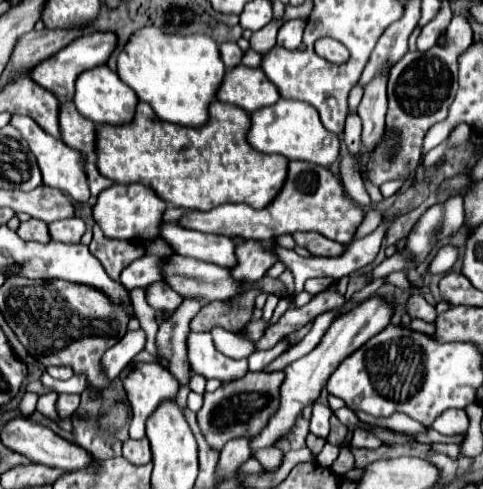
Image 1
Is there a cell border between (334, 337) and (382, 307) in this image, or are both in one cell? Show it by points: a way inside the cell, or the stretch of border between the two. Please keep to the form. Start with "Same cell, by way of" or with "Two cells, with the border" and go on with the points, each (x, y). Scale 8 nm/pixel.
Same cell, by way of (334, 332), (375, 303)

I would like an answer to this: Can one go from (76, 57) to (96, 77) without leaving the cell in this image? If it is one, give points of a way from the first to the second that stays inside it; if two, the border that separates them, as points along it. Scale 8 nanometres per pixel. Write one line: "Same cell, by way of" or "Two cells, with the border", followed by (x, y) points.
Two cells, with the border (73, 101), (75, 82), (79, 74), (82, 74), (85, 70), (95, 68), (95, 66), (106, 64)

